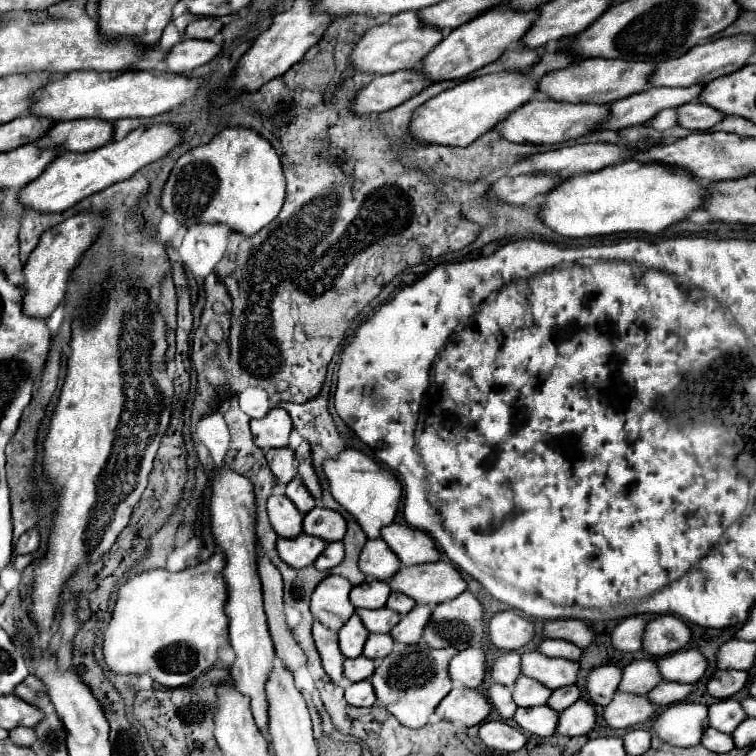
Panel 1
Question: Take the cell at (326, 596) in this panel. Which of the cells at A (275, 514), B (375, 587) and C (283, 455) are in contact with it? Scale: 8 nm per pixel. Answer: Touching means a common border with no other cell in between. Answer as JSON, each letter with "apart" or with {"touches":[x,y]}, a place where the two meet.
{"A":"apart","B":{"touches":[350,599]},"C":"apart"}

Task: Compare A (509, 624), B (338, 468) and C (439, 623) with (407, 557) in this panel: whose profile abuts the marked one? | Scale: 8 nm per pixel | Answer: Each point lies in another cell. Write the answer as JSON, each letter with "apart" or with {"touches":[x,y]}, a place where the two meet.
{"A":"apart","B":{"touches":[383,526]},"C":"apart"}

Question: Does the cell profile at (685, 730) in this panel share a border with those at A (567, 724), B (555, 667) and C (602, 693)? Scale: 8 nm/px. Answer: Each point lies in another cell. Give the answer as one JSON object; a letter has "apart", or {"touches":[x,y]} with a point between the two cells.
{"A":"apart","B":"apart","C":"apart"}

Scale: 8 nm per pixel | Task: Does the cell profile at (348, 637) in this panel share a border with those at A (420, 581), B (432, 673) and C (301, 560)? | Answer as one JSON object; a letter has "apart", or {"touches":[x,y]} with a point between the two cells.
{"A":"apart","B":"apart","C":"apart"}

